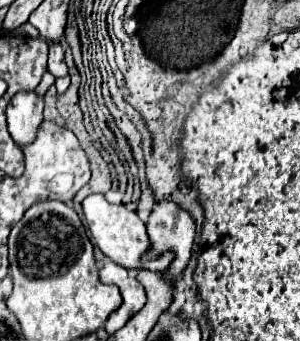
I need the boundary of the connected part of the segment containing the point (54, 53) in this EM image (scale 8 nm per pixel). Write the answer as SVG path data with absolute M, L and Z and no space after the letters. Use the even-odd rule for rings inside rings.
M49 43L49 63L47 65L55 77L67 75L67 65L63 59L63 45L61 43Z

